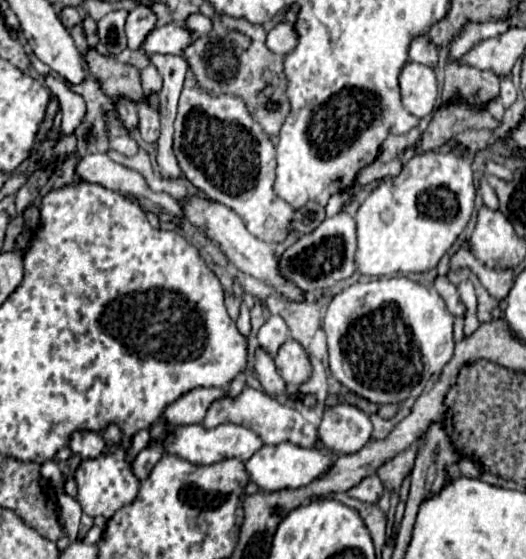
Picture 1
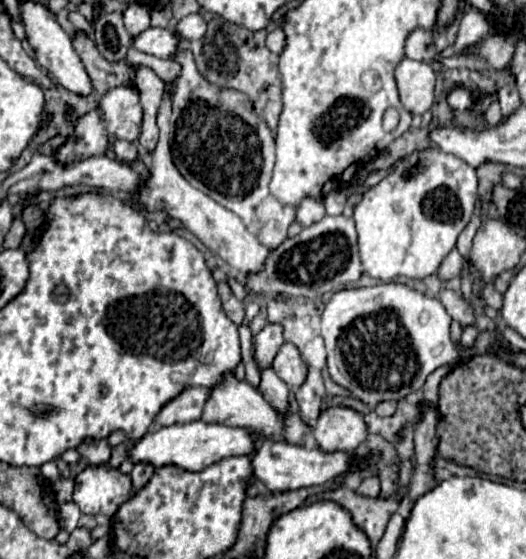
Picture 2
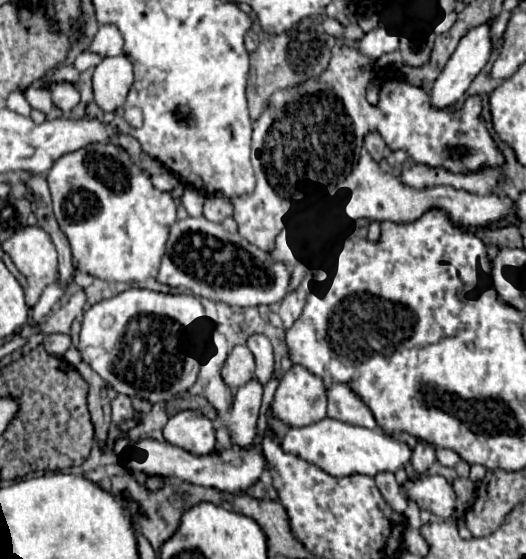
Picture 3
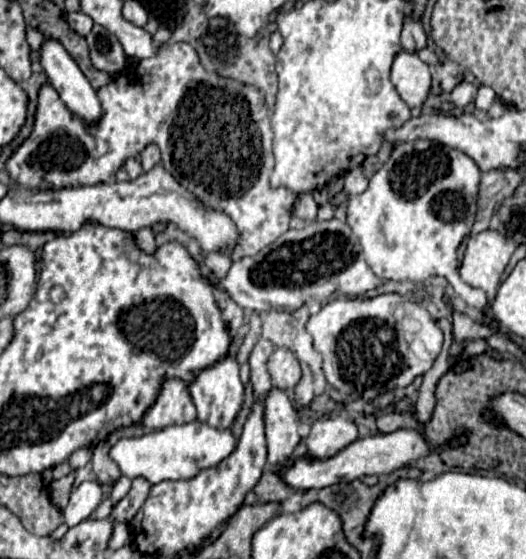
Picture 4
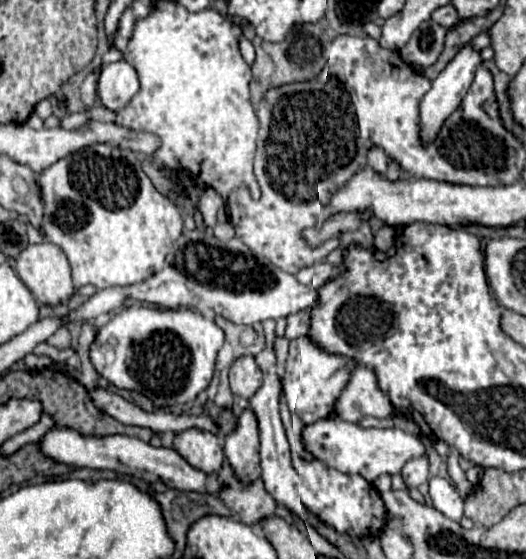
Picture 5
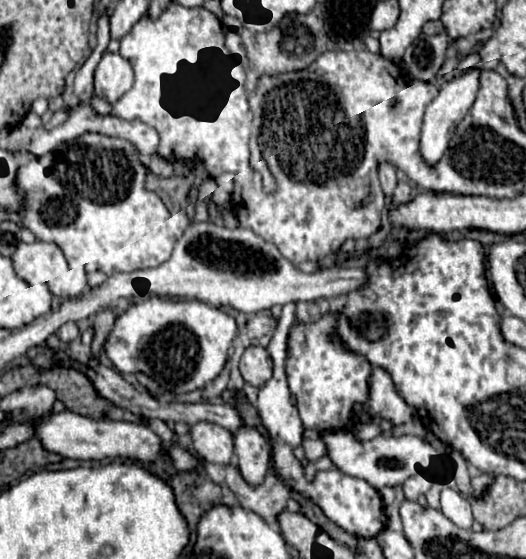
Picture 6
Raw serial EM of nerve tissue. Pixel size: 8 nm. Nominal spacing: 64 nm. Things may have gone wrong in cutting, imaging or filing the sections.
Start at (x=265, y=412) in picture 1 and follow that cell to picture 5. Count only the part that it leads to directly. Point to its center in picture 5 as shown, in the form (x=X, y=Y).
(x=315, y=378)

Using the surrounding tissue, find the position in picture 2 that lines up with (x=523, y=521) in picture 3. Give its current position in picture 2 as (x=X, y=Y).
(x=2, y=521)

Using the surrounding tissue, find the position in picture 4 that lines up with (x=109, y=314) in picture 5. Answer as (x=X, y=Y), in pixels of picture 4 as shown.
(x=416, y=305)

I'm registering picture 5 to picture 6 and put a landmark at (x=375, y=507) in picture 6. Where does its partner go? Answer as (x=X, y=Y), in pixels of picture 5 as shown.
(x=367, y=501)

